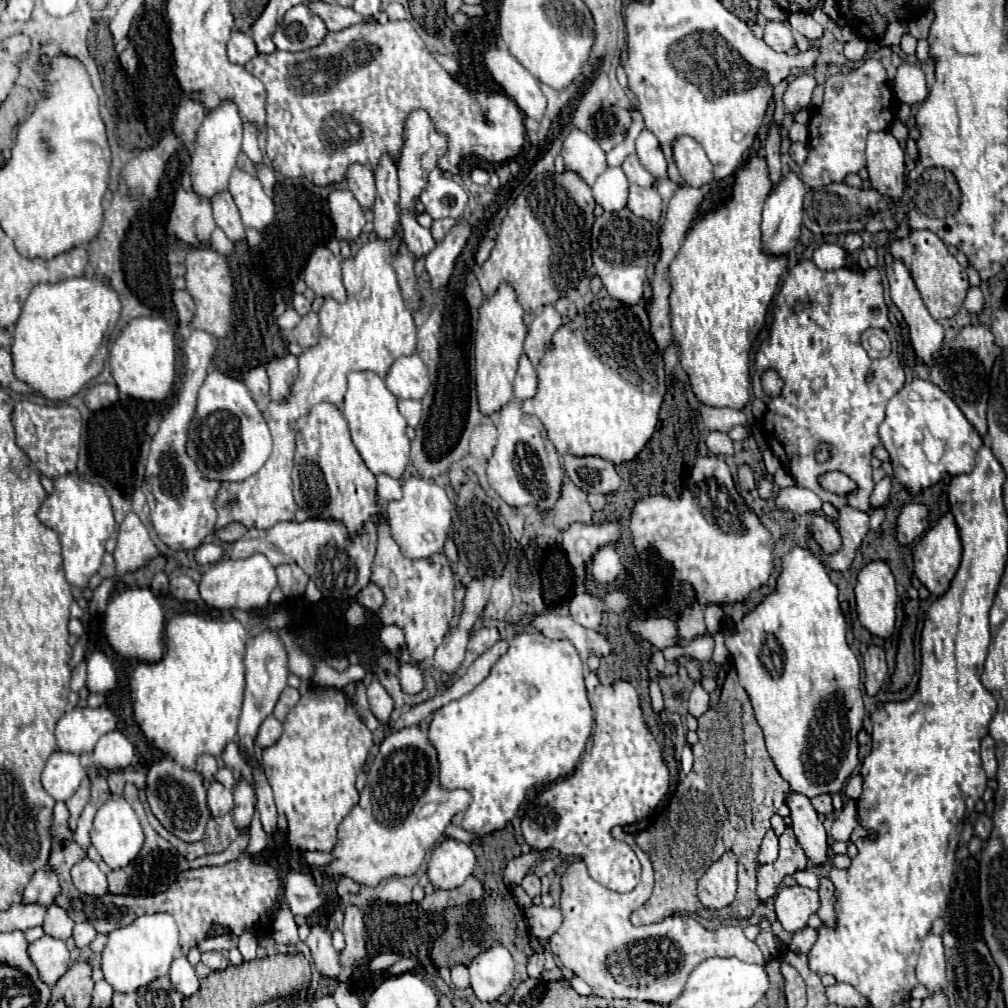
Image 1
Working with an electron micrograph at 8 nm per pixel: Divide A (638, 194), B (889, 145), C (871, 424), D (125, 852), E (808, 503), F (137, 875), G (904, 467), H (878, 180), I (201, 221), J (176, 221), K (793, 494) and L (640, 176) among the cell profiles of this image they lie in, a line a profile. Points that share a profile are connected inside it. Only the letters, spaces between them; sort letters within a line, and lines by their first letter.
A
B H
C
D
E K
F
G
I J
L

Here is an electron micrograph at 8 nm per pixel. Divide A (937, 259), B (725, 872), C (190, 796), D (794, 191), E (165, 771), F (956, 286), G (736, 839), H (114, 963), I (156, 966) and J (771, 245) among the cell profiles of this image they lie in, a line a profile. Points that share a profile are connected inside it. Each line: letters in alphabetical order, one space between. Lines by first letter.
A F
B
C E
D J
G
H I

